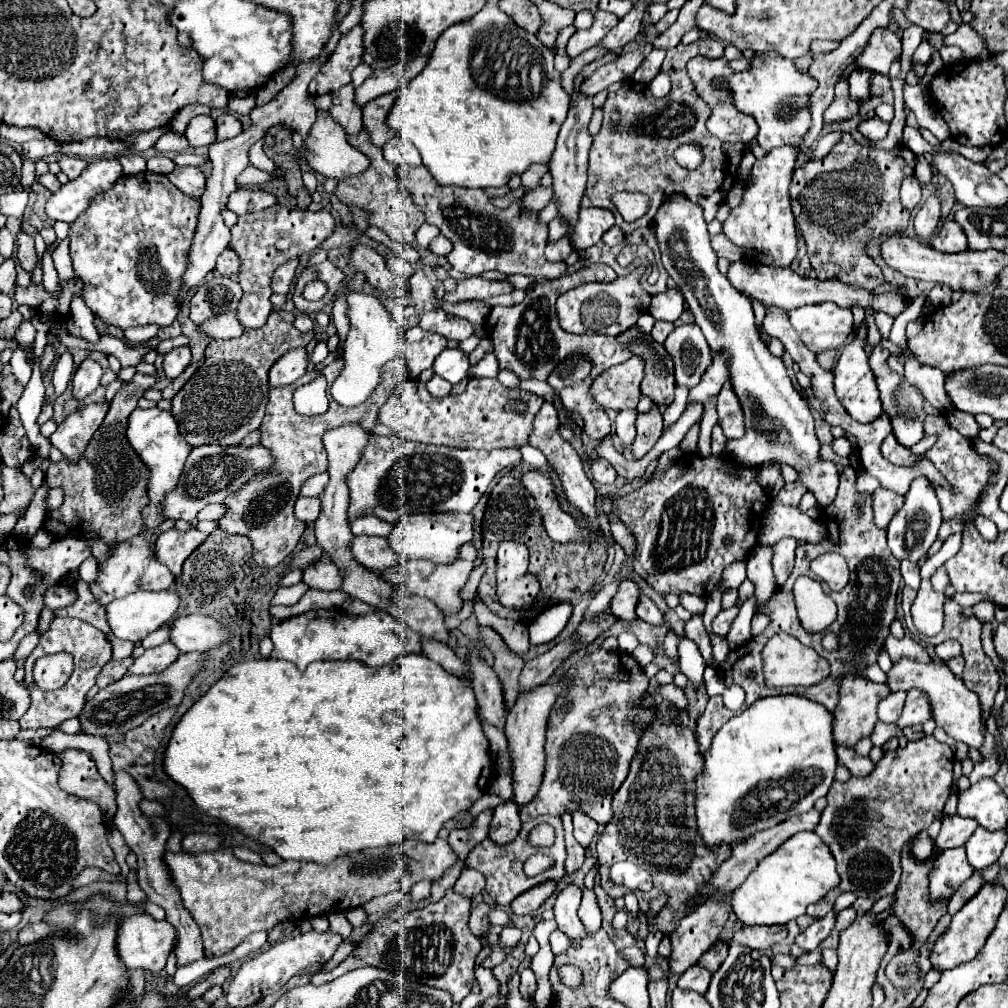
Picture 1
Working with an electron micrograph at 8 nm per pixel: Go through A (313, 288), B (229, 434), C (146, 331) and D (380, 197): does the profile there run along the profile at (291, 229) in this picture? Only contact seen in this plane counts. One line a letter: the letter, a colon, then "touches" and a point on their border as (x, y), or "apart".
A: apart
B: touches (261, 326)
C: apart
D: apart

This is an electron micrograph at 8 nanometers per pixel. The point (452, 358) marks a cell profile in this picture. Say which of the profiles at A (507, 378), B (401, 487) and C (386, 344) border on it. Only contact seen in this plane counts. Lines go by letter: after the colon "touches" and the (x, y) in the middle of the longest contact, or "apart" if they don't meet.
A: apart
B: apart
C: apart

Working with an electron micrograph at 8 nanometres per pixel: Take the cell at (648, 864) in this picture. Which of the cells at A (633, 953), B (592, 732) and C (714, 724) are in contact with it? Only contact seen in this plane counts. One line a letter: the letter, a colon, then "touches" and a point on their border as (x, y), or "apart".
A: apart
B: touches (628, 771)
C: touches (698, 743)

